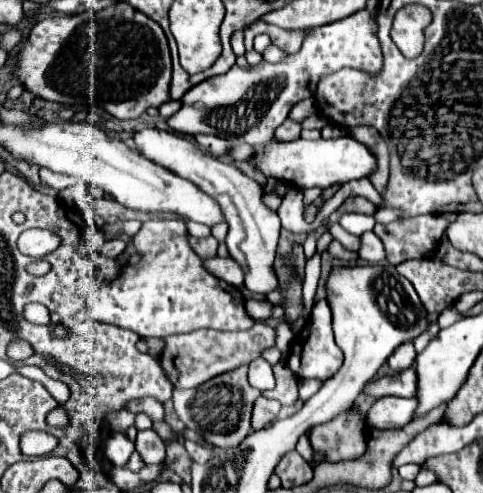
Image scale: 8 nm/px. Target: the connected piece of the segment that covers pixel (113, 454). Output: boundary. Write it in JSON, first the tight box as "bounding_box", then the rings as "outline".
{"bounding_box":[105,434,135,468],"outline":[[[111,434],[111,438],[105,442],[105,456],[115,468],[125,468],[133,450],[135,444],[127,438],[127,434]]]}

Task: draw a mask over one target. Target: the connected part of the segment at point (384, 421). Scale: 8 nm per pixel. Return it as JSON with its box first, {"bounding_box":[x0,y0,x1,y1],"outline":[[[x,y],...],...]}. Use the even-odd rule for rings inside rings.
{"bounding_box":[367,396,417,430],"outline":[[[385,396],[379,398],[367,412],[367,426],[373,430],[387,430],[387,428],[401,428],[407,426],[417,410],[415,398],[393,398]]]}

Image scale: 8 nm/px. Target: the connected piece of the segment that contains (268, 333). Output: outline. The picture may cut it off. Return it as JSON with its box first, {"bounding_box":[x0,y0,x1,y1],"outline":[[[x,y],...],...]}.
{"bounding_box":[161,322,275,390],"outline":[[[255,322],[253,328],[243,332],[219,332],[219,330],[195,330],[189,334],[173,334],[163,338],[165,350],[161,352],[161,368],[165,378],[177,390],[197,388],[203,382],[229,372],[241,364],[249,364],[255,360],[261,350],[271,348],[275,344],[275,328],[265,322]]]}

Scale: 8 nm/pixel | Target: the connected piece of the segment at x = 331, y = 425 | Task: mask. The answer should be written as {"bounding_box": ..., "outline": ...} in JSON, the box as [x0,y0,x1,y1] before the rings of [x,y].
{"bounding_box":[309,408,365,462],"outline":[[[349,408],[331,422],[313,426],[309,432],[311,446],[325,462],[355,460],[365,452],[365,416],[357,408]]]}

